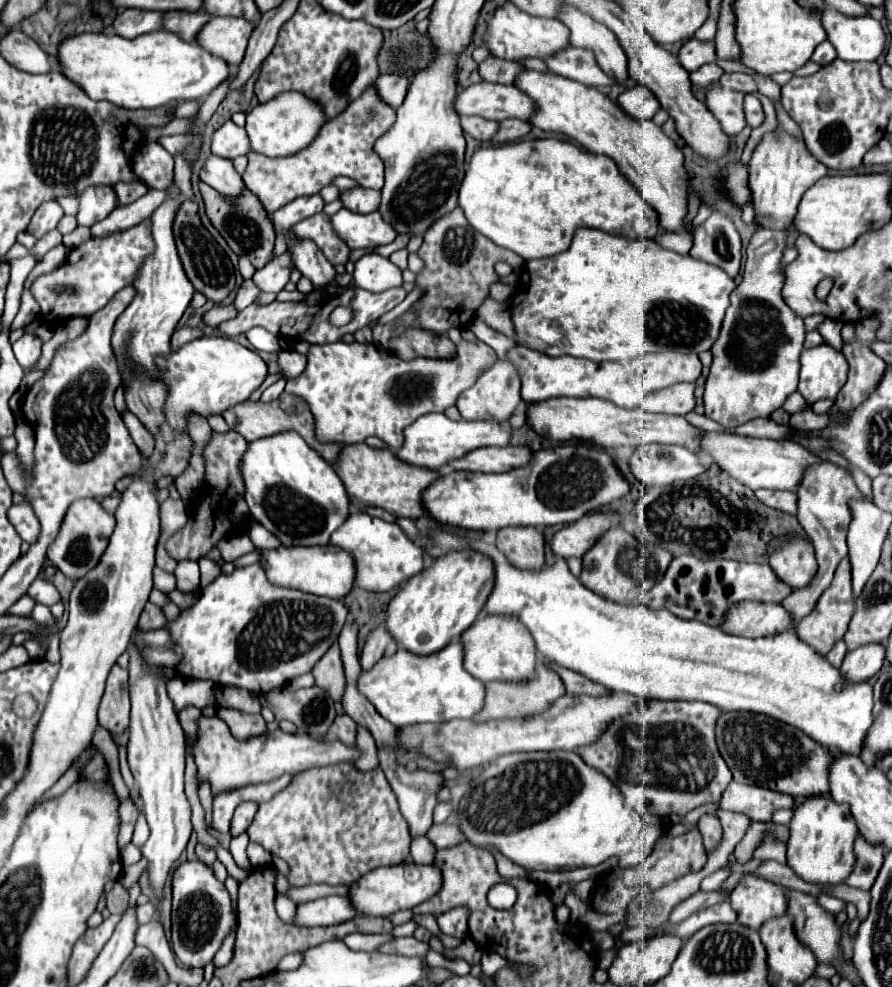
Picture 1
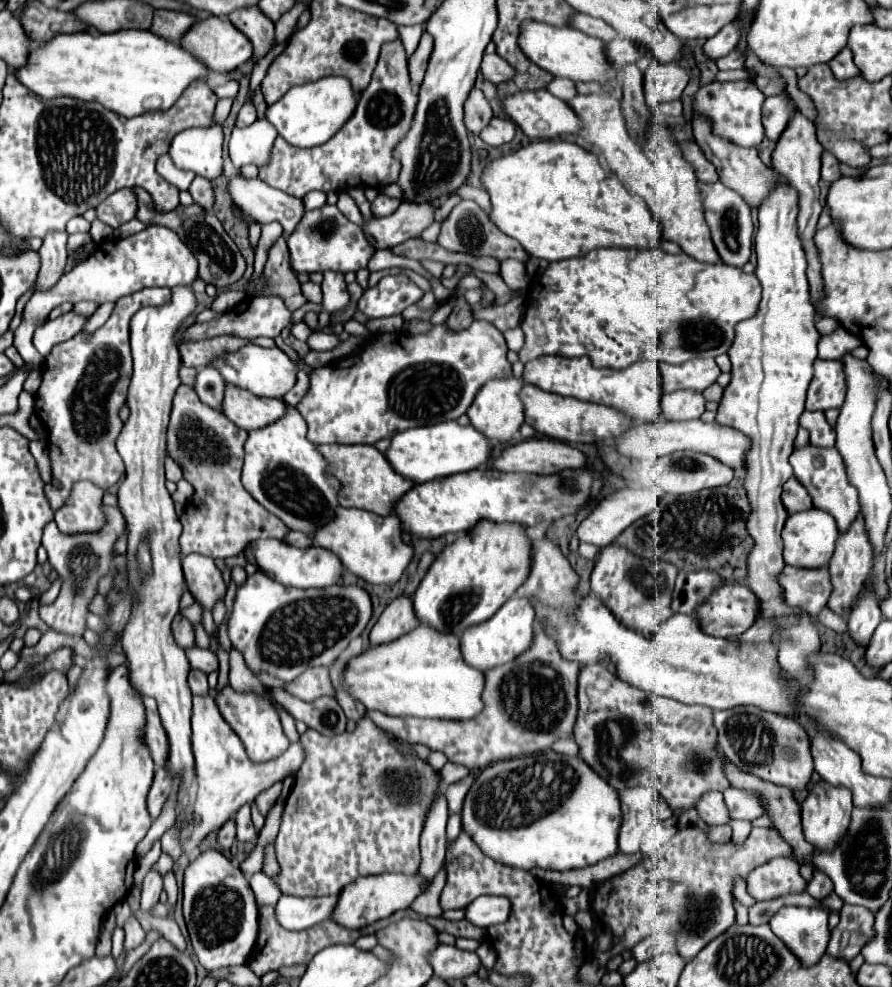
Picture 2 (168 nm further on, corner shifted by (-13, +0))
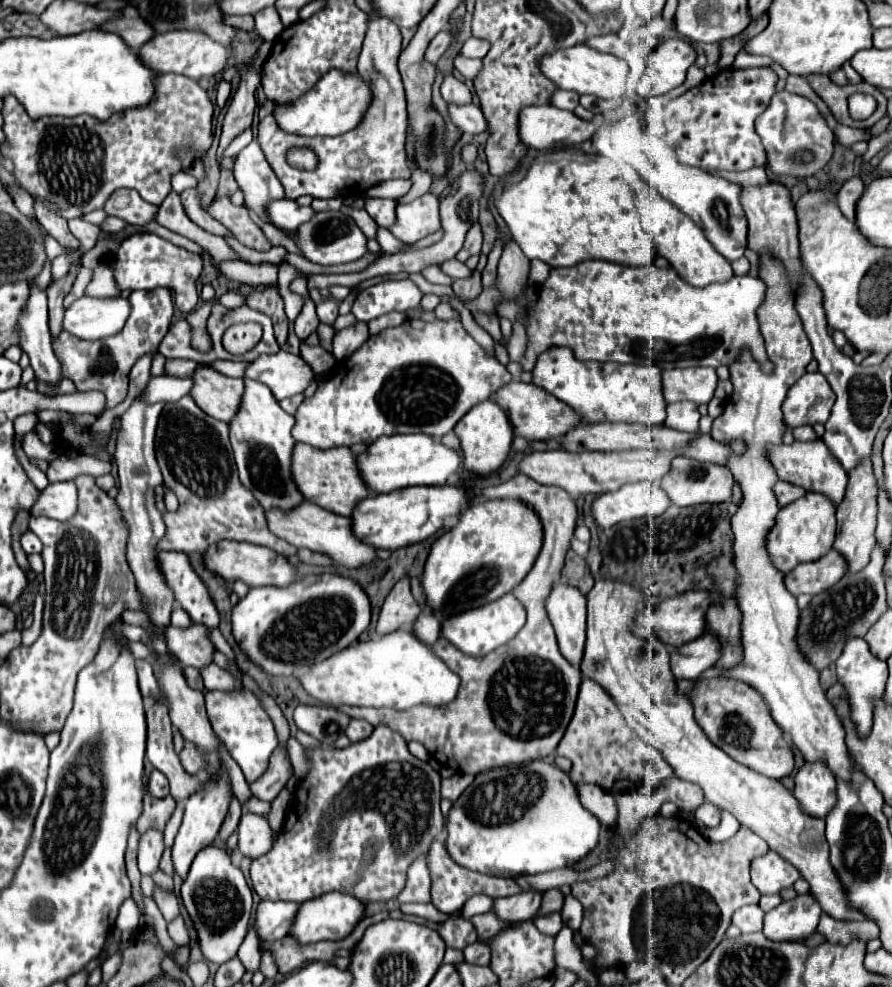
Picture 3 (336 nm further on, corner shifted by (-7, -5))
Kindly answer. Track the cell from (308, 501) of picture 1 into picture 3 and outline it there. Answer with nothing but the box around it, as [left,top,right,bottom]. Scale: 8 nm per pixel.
[230,380,306,512]

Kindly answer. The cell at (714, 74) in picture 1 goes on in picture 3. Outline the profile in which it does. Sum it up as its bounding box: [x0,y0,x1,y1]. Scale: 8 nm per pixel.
[734,50,772,68]

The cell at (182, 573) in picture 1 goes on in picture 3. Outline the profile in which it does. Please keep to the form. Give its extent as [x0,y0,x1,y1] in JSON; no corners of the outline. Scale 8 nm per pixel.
[158,552,220,628]

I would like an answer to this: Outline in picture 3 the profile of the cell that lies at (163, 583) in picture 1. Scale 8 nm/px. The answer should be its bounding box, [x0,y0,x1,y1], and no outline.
[172,606,192,628]

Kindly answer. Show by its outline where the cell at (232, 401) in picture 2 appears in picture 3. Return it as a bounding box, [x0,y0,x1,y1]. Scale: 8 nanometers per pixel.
[190,368,244,422]

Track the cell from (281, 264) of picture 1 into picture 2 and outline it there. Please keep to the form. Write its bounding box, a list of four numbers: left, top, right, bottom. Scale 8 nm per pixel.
[288,205,376,273]

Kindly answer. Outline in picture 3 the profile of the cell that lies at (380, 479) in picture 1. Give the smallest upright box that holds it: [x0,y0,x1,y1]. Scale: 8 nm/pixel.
[292,444,370,516]

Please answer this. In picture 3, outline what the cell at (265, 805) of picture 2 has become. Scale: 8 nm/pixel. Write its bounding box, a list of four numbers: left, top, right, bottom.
[250,748,292,802]

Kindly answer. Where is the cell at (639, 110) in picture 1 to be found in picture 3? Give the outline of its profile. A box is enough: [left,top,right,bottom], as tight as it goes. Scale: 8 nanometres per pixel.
[638,38,696,100]

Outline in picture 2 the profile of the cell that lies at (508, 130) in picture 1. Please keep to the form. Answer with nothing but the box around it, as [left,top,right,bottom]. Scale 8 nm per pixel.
[480,117,514,145]

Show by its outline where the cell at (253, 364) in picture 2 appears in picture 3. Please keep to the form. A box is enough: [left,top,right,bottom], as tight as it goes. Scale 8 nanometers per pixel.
[244,350,314,400]

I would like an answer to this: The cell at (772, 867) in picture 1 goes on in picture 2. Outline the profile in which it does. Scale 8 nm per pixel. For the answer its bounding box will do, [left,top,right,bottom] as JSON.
[806,871,832,899]

